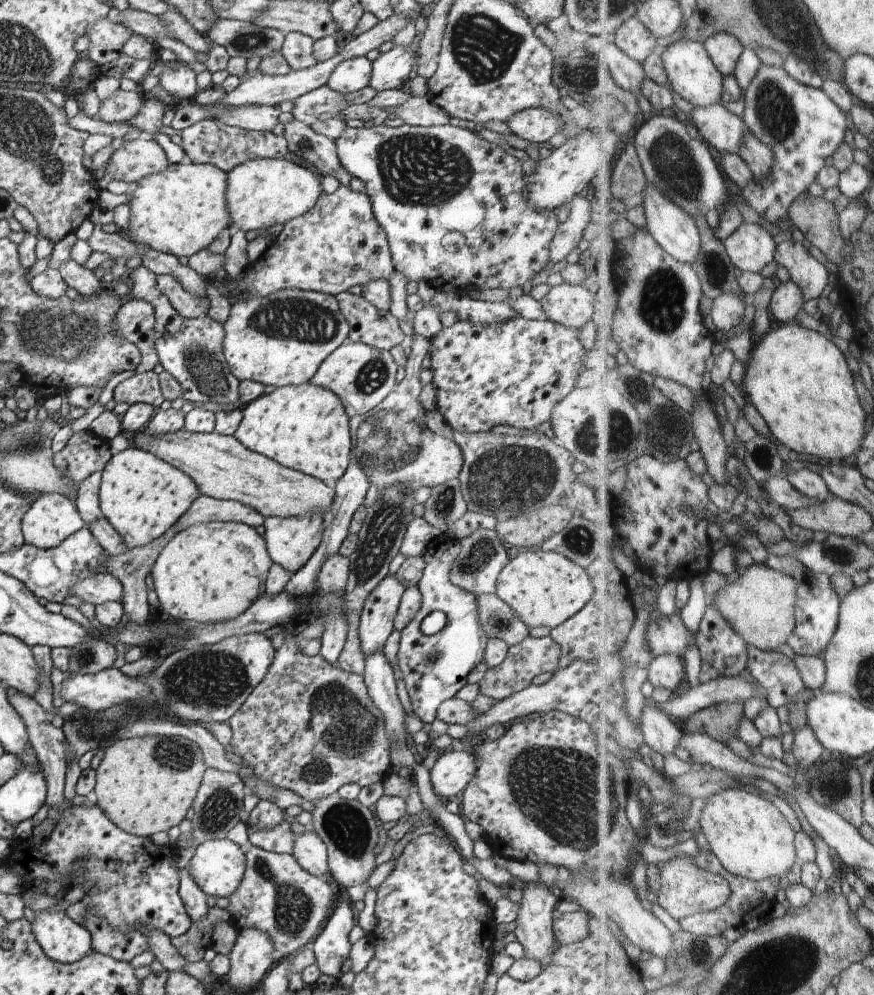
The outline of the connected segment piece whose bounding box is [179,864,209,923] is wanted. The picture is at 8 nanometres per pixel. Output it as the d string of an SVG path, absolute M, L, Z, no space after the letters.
M187 864L181 872L179 878L179 894L186 906L186 912L188 912L192 922L200 922L204 916L208 914L208 904L206 903L207 894L200 890L200 886L194 882L192 874L190 874L190 864Z

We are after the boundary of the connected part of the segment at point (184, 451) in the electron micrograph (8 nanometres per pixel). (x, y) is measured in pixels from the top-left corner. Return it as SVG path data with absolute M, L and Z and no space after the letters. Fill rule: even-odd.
M184 428L158 436L148 436L145 429L126 435L132 447L154 454L192 478L200 495L242 502L260 512L265 519L270 516L302 516L314 510L330 518L335 489L313 476L286 468L276 460L248 450L234 435L223 435L216 430L188 432Z

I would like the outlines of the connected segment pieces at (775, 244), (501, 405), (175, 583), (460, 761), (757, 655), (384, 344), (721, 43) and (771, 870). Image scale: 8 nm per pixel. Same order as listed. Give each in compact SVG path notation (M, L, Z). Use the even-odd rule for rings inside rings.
M744 223L725 240L730 256L741 270L762 272L768 264L777 260L780 241L768 228L758 223Z
M520 316L491 325L459 319L452 326L440 328L431 343L430 370L434 372L431 383L437 390L437 410L453 430L469 433L488 432L502 424L535 430L539 424L551 420L554 407L586 380L592 372L592 364L603 350L597 337L592 334L564 328L548 320Z
M210 521L192 525L176 534L158 554L151 575L163 614L169 614L175 621L216 624L240 616L252 602L265 594L272 563L265 538L255 528L244 523Z
M444 750L429 772L436 796L452 798L469 786L476 774L477 760L472 752Z
M754 650L749 670L770 690L768 701L774 707L789 705L808 689L800 668L784 652Z
M342 292L335 297L340 306L340 314L350 326L349 337L354 343L387 351L407 343L398 319L388 310L378 310L368 300L364 300L362 295Z
M720 32L706 42L708 50L715 58L716 66L723 70L726 76L735 75L740 59L747 46L735 34Z
M740 787L719 792L710 798L705 807L701 826L711 850L716 852L730 872L738 876L762 882L784 877L801 863L797 844L799 832L776 804L758 793L746 792Z

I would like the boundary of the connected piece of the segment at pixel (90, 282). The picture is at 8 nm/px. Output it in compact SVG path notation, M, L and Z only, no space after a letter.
M73 260L64 262L59 271L67 286L74 287L81 298L95 297L102 290L105 290L108 285L103 280L98 280L99 274L94 274L93 271L80 266Z

